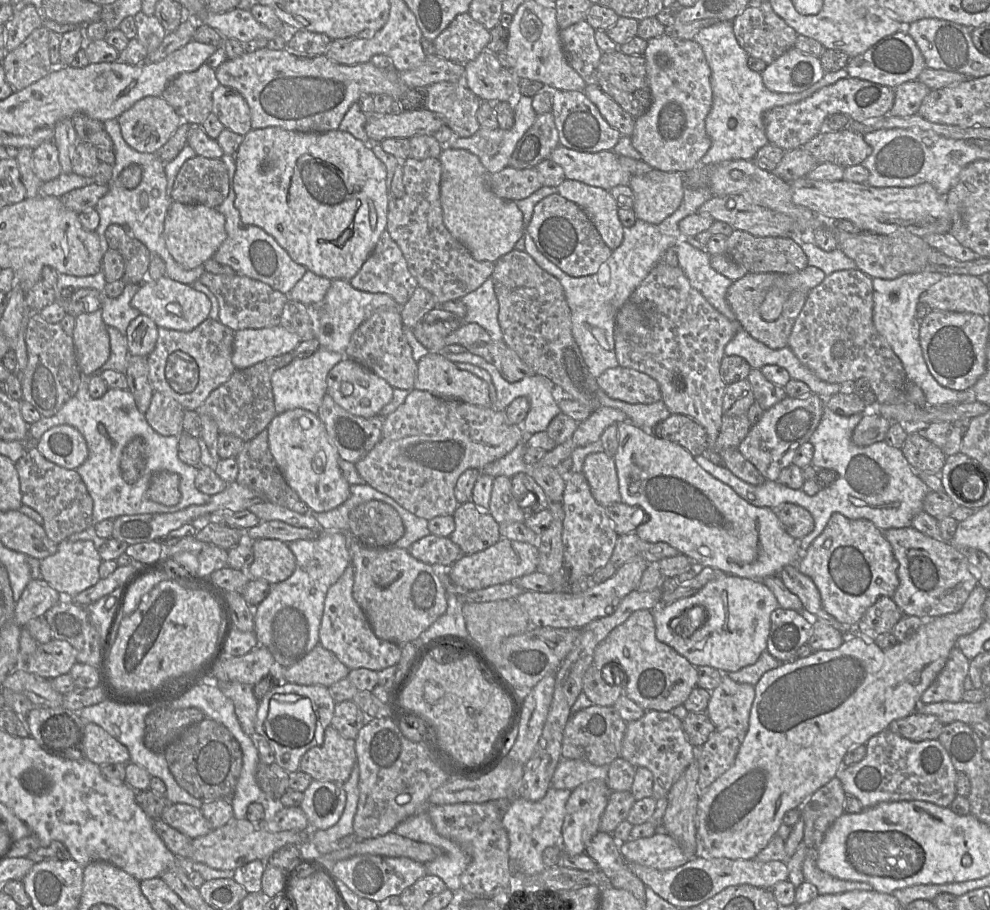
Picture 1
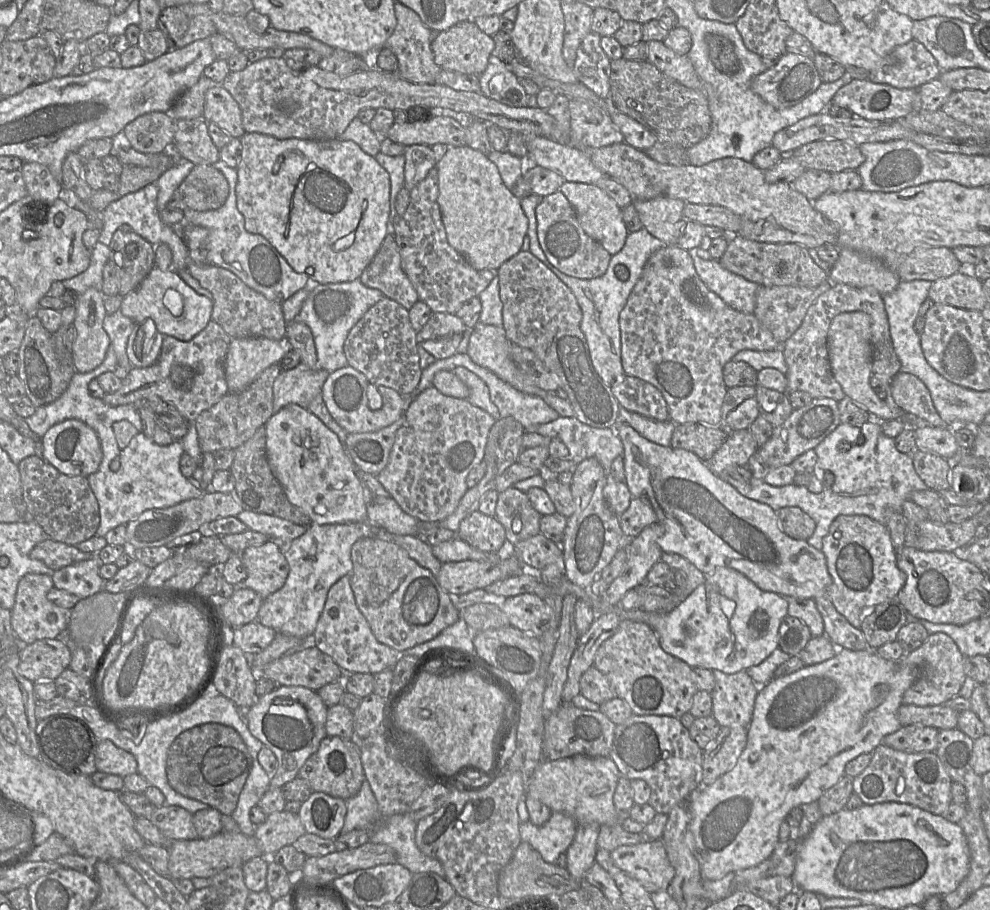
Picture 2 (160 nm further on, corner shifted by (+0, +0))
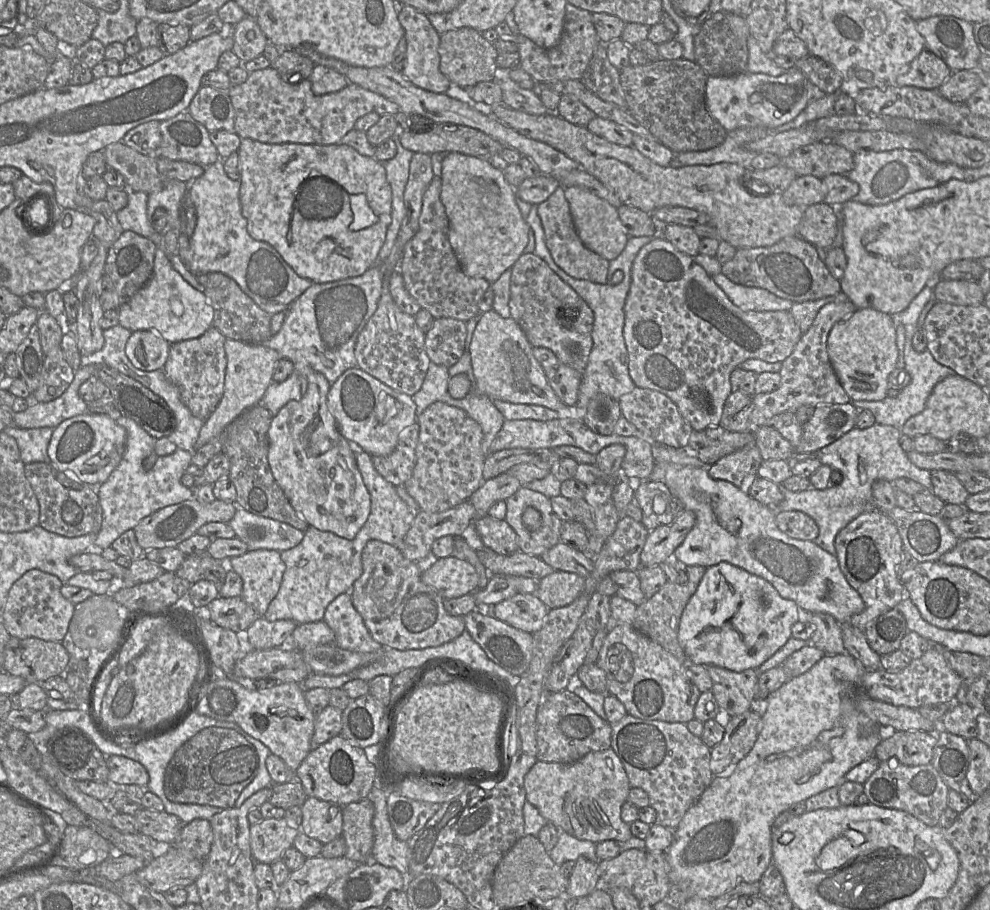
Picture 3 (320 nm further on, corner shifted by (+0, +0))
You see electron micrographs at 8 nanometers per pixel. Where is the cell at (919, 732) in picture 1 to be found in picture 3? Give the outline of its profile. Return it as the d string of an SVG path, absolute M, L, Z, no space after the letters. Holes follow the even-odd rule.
M891 731L877 745L874 756L880 762L898 762L908 766L926 765L931 763L937 741L935 732Z

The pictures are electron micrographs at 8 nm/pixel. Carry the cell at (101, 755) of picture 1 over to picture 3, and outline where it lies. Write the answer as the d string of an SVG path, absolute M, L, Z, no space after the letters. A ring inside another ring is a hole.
M119 755L106 756L109 769L108 781L113 785L139 785L147 787L149 774L139 762Z

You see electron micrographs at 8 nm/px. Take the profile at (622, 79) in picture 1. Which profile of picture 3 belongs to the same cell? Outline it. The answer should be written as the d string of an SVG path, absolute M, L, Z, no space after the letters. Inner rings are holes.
M684 58L653 60L646 65L629 65L620 70L620 84L629 113L664 146L675 154L689 151L706 151L722 144L728 131L709 113L706 107L708 75L695 61Z

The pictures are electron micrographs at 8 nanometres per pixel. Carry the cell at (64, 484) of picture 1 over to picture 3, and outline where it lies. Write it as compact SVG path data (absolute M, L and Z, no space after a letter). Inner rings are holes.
M44 462L25 464L24 472L39 502L41 527L65 537L99 533L102 527L102 507L96 487L87 486L79 490L66 488L57 479L51 466Z

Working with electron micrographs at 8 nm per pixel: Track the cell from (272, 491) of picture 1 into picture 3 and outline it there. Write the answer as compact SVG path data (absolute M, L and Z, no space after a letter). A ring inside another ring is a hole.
M262 404L246 410L222 432L223 451L230 461L229 479L236 489L236 504L257 516L290 524L303 532L309 524L294 510L274 479L268 462L268 430L273 416Z

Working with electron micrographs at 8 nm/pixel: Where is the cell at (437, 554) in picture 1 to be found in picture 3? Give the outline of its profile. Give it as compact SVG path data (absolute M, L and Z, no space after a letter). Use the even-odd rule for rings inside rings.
M484 547L477 550L477 554L491 575L515 575L539 581L555 571L540 557L519 550L510 555L503 555Z

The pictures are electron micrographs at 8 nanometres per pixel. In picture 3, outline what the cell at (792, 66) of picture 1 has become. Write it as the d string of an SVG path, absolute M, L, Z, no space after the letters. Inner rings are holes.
M797 67L779 76L744 72L734 76L708 76L706 107L728 132L742 127L775 129L797 117L816 98L816 86Z

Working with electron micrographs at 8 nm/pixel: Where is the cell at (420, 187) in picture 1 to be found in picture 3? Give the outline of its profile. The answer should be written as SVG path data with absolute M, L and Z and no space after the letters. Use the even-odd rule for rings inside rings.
M434 176L423 195L419 229L404 247L401 273L409 293L415 298L421 308L427 310L434 319L454 318L467 322L471 318L479 317L479 302L492 283L489 283L484 278L469 277L463 272L449 242L449 220L445 207L441 202L441 184L441 178Z

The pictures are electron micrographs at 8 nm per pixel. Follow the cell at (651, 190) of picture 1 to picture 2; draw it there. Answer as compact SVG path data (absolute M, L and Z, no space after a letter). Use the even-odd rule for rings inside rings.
M659 196L649 200L633 200L643 227L663 242L663 245L677 245L678 224L684 219L686 202L681 199Z

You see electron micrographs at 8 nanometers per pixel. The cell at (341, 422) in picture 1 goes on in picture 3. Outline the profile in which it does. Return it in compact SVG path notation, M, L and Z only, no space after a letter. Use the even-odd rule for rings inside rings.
M415 422L400 432L392 453L386 456L372 456L377 472L395 487L403 485L412 475L418 437L419 425Z

